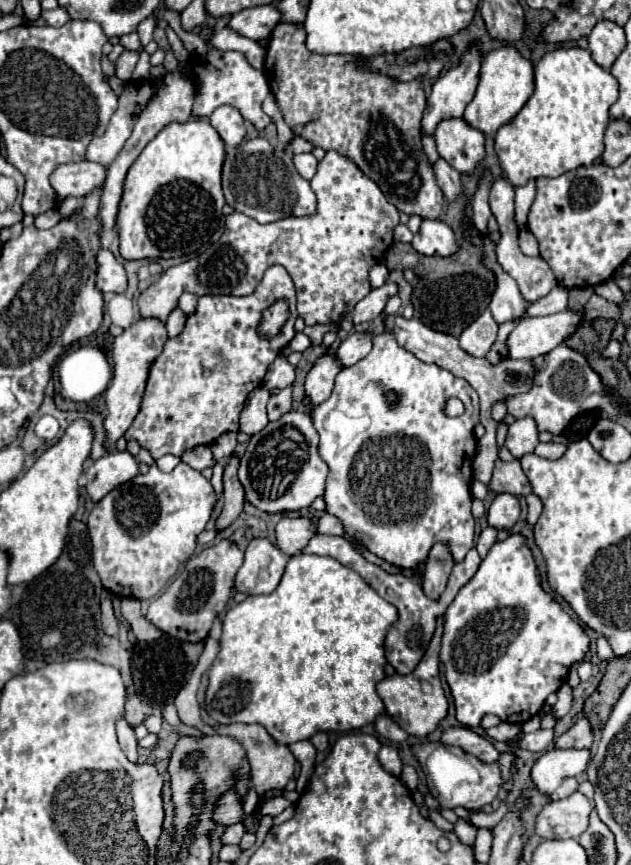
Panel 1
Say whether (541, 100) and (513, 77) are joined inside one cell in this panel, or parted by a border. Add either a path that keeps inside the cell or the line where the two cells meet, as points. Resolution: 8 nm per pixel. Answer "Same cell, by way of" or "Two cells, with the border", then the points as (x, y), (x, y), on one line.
Two cells, with the border (493, 136), (496, 135), (497, 130), (503, 124), (510, 122), (511, 118), (519, 113), (519, 110), (523, 108), (527, 100), (533, 95), (534, 65)

